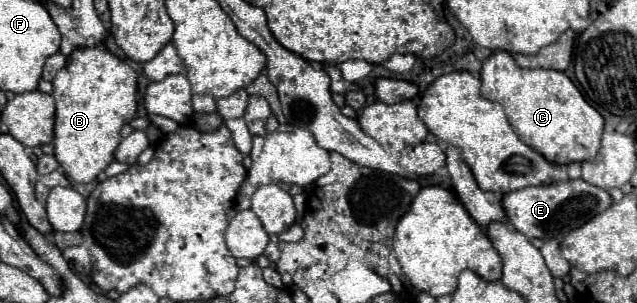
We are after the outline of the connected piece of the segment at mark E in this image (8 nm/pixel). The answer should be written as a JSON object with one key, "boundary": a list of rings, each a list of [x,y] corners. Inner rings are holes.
{"boundary":[[[565,180],[549,186],[527,186],[521,190],[507,192],[501,198],[505,220],[521,234],[529,238],[557,238],[563,240],[565,234],[583,226],[593,216],[601,214],[611,204],[609,194],[603,188],[591,186],[585,180]]]}

